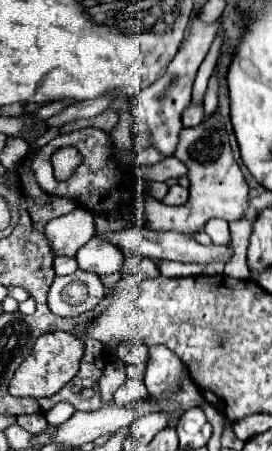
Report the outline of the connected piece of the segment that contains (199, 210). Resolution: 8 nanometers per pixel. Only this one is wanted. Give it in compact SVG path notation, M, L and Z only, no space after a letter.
M217 112L195 128L183 128L173 156L179 158L189 170L187 174L191 182L189 200L183 206L163 206L159 200L145 196L141 210L143 210L143 220L147 222L149 228L163 232L173 230L187 236L195 236L197 232L203 232L207 220L211 218L225 218L227 222L231 222L231 220L239 220L245 214L249 202L247 196L249 188L241 168L233 160L229 142L225 142L225 128L221 126Z

